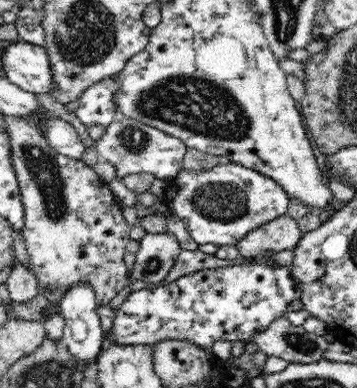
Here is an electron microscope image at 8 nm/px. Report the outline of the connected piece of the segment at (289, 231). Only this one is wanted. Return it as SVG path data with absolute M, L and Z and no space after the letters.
M280 215L272 219L272 222L268 221L254 231L249 231L235 245L241 257L254 258L268 251L274 254L286 249L294 249L301 237L296 219L288 215Z

